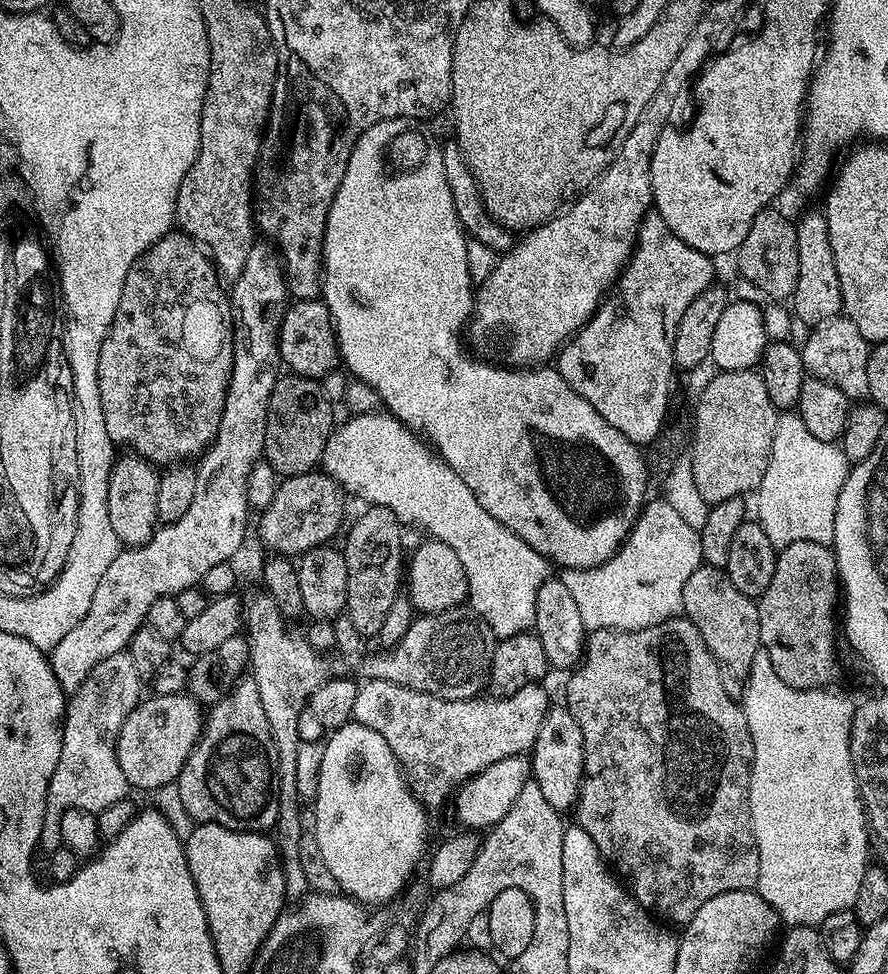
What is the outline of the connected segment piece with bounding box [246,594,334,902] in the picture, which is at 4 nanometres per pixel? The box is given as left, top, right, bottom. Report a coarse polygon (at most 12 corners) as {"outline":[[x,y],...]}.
{"outline":[[267,594],[246,604],[250,679],[276,743],[284,896],[309,893],[299,847],[298,720],[334,676]]}

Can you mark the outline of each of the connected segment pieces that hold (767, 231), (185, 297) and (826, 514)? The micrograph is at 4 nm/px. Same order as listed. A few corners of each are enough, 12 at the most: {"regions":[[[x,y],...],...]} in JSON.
{"regions":[[[754,214],[734,259],[761,297],[787,301],[798,282],[795,223]],[[173,230],[98,354],[106,434],[154,466],[216,439],[230,296]],[[777,415],[755,519],[776,549],[831,545],[849,467]]]}

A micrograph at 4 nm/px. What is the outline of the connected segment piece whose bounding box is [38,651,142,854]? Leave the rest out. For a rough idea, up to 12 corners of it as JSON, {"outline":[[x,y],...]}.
{"outline":[[122,651],[67,701],[38,845],[62,846],[61,814],[129,797],[122,724],[142,678]]}

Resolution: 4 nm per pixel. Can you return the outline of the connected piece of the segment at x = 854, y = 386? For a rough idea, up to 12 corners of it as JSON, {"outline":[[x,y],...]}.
{"outline":[[841,314],[800,348],[805,373],[867,401],[870,344]]}

